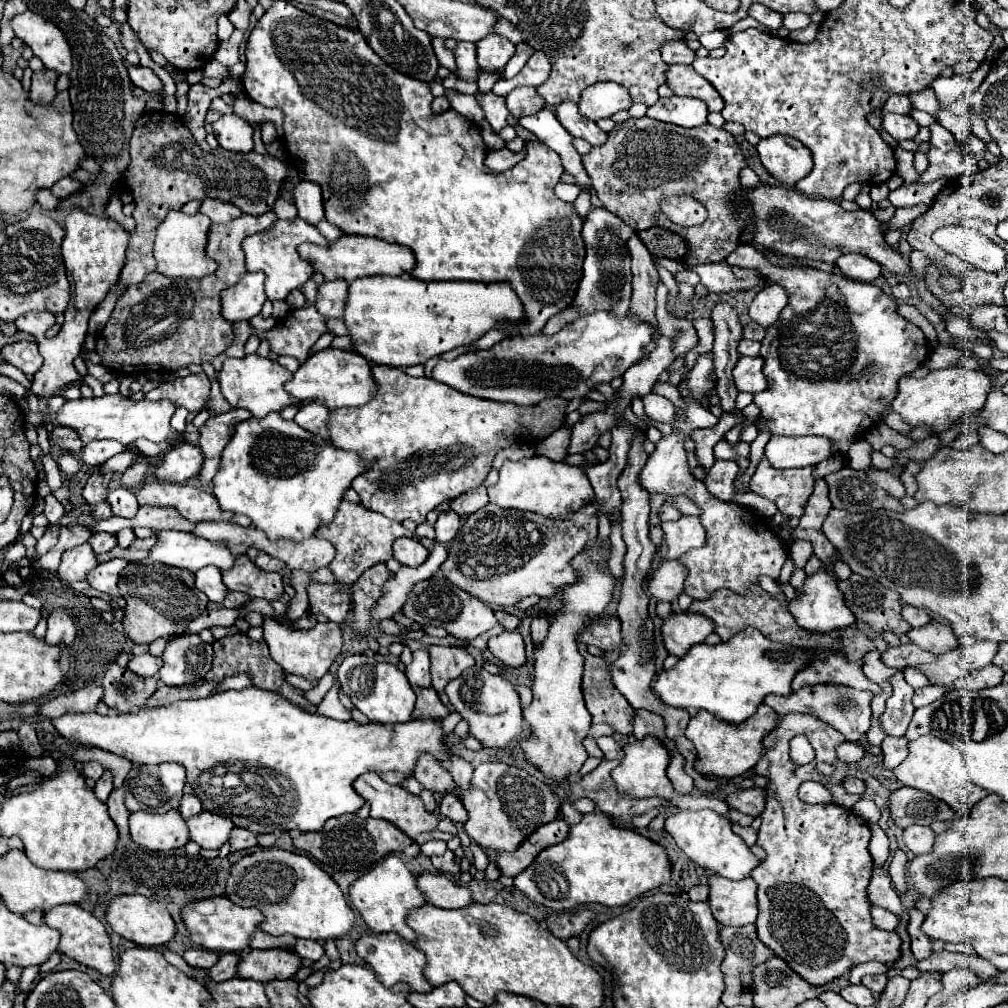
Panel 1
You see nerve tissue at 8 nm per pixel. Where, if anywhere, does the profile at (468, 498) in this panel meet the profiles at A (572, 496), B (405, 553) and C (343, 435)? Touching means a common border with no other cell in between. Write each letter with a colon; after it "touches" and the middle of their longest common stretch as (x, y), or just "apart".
A: touches (487, 495)
B: apart
C: touches (465, 492)

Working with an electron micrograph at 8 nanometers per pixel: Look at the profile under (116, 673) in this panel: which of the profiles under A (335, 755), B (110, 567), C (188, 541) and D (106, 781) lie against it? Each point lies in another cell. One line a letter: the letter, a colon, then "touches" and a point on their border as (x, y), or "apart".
A: touches (128, 712)
B: apart
C: apart
D: apart

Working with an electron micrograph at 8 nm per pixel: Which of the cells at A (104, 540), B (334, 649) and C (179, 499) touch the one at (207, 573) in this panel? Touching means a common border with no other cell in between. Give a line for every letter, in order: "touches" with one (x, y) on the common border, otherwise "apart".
A: apart
B: apart
C: apart

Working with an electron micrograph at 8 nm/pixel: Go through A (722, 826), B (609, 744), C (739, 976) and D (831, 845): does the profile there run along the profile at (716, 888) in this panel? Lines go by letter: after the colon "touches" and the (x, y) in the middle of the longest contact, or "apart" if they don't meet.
A: touches (730, 879)
B: apart
C: touches (737, 926)
D: touches (755, 897)

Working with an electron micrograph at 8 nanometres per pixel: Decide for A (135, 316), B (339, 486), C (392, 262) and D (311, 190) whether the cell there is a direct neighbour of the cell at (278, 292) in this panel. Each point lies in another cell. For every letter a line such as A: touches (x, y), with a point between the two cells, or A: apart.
A: touches (249, 236)
B: apart
C: touches (305, 258)
D: touches (306, 221)

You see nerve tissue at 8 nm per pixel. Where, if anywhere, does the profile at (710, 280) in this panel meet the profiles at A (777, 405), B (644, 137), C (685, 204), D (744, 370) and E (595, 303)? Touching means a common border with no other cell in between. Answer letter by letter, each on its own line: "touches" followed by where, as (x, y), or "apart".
A: touches (745, 268)
B: touches (703, 263)
C: apart
D: apart
E: apart

